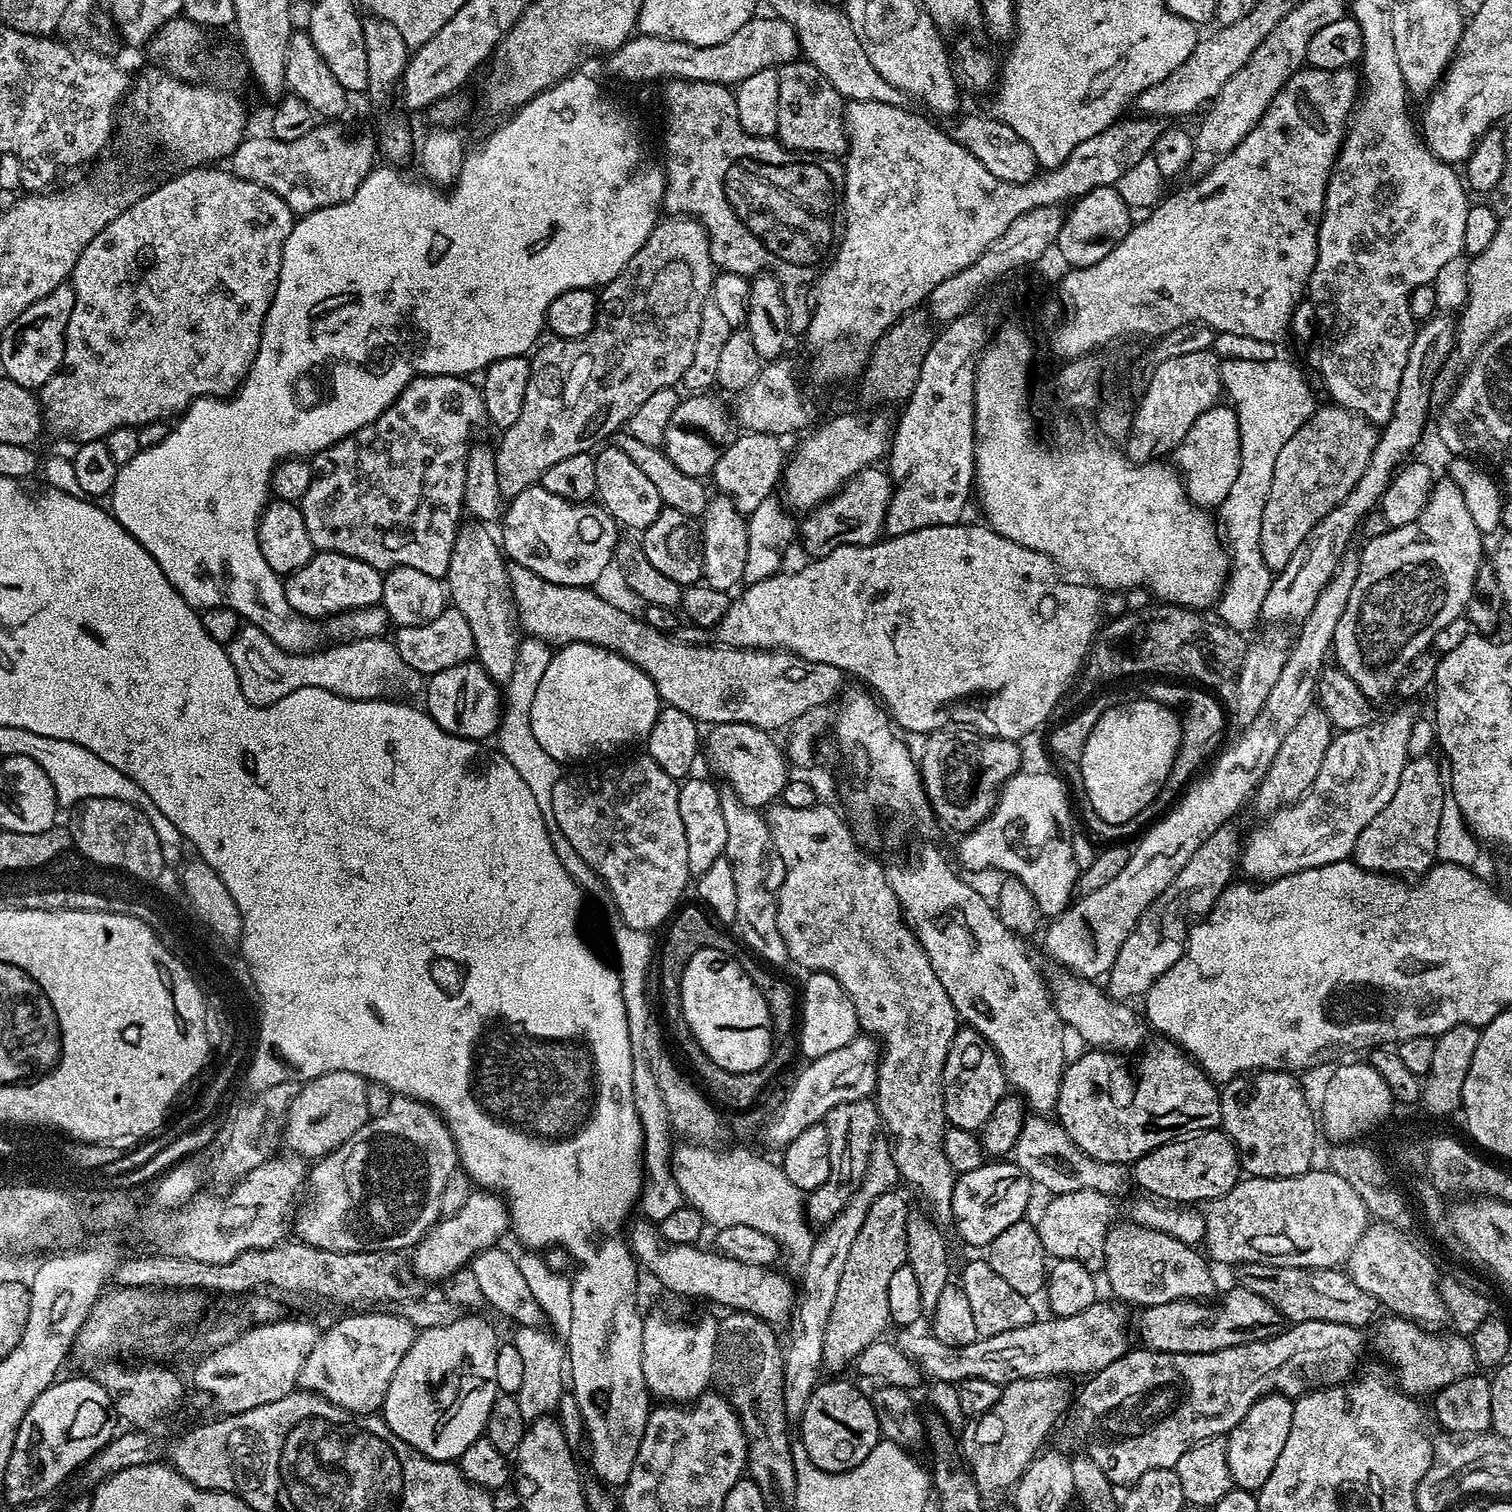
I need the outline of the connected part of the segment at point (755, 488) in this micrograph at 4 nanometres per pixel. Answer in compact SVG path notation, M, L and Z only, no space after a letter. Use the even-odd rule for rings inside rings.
M745 431L721 451L718 462L712 467L710 480L716 483L715 491L726 496L737 511L749 514L755 511L762 500L777 491L786 463L786 451L781 437Z

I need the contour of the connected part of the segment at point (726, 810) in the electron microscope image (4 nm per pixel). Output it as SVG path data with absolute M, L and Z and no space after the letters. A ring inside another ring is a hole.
M720 788L722 819L726 822L726 846L723 859L730 862L734 870L734 890L738 890L738 910L734 928L740 931L749 953L755 954L765 965L789 963L788 947L782 942L782 934L776 925L776 898L764 881L764 859L770 856L768 821L755 808L748 808L736 797L731 788Z

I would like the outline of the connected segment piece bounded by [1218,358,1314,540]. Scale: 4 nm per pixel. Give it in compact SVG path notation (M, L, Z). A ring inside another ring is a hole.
M1224 358L1220 361L1220 382L1236 409L1240 427L1240 465L1238 479L1224 503L1219 505L1218 513L1224 518L1222 528L1226 540L1256 540L1256 528L1262 530L1262 512L1266 510L1266 494L1270 494L1270 482L1274 478L1274 462L1282 446L1290 442L1294 430L1311 418L1314 411L1312 388L1307 378L1288 360Z

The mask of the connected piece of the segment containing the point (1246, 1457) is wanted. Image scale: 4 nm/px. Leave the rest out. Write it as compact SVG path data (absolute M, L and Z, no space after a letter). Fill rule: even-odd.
M1281 1394L1264 1396L1238 1422L1238 1426L1227 1433L1228 1461L1235 1487L1258 1490L1270 1478L1274 1470L1274 1462L1278 1462L1278 1454L1282 1454L1282 1446L1286 1446L1286 1438L1290 1435L1290 1418L1293 1401Z

